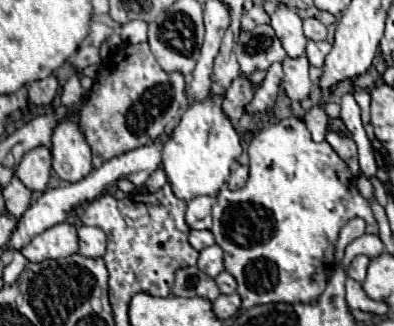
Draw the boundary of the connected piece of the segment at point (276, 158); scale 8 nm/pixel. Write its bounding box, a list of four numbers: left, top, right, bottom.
[212,117,378,309]

